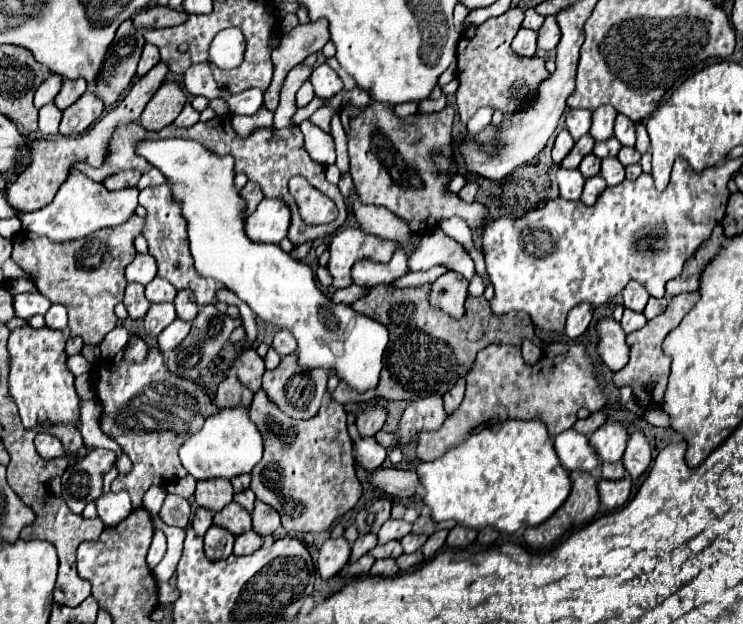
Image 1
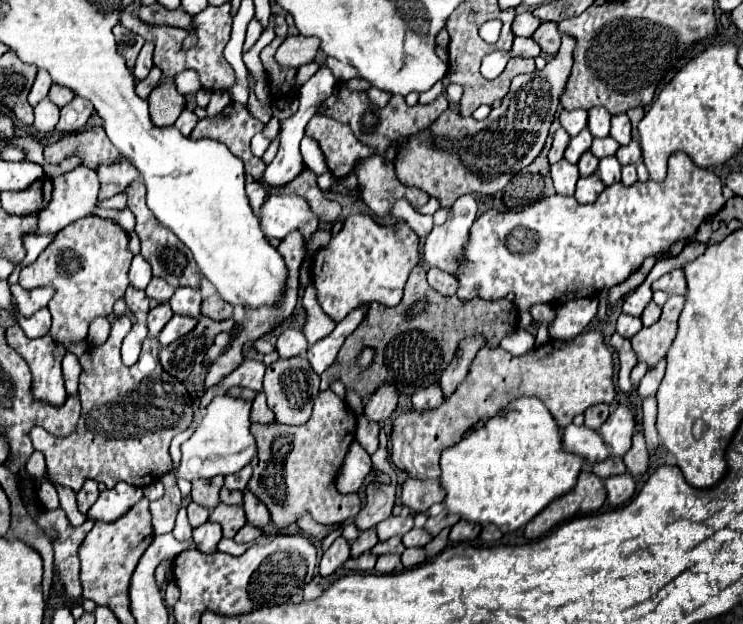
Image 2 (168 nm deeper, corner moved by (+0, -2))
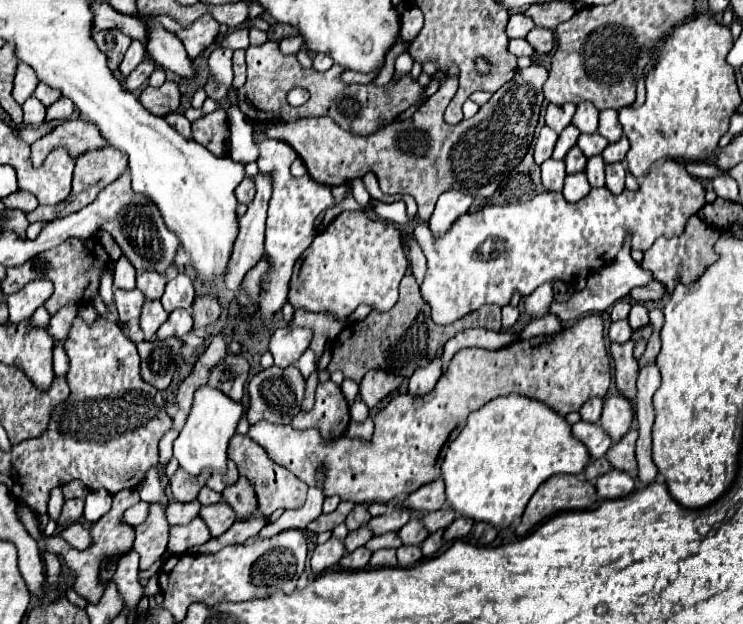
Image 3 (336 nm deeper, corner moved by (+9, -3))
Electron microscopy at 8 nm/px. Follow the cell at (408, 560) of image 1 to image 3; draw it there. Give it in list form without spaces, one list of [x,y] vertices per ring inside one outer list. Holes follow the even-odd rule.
[[[402,545],[396,549],[396,553],[398,553],[398,565],[400,567],[410,567],[422,559],[420,547],[412,547],[412,545]]]

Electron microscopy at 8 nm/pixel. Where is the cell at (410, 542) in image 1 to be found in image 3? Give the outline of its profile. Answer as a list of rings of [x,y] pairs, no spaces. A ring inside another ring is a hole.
[[[410,519],[400,531],[398,531],[400,539],[404,545],[420,545],[426,537],[428,537],[428,531],[424,529],[424,525],[418,521],[418,519]]]

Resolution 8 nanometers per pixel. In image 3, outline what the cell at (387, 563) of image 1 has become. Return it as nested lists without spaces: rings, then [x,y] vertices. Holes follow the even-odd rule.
[[[382,549],[382,551],[372,553],[370,567],[372,569],[378,569],[378,567],[396,567],[396,551],[394,549]]]

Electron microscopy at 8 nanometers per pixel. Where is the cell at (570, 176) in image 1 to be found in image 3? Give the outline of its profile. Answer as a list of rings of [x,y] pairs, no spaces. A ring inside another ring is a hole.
[[[548,159],[542,163],[542,183],[548,191],[562,191],[566,179],[566,165],[564,161]]]

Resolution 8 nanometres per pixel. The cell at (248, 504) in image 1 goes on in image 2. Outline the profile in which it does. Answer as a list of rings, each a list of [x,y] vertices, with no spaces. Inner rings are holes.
[[[221,488],[219,500],[221,500],[223,504],[243,504],[243,492],[231,492],[231,490],[227,490],[227,488]]]

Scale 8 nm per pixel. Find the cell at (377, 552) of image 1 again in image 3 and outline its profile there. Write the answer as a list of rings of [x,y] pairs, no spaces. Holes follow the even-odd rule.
[[[384,533],[380,537],[372,537],[368,545],[364,545],[368,551],[378,551],[378,549],[398,549],[402,545],[398,533]]]

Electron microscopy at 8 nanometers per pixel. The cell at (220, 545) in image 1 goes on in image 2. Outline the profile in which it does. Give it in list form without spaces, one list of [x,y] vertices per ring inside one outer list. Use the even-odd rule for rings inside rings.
[[[205,522],[203,526],[193,528],[193,540],[201,552],[211,554],[215,552],[217,542],[221,540],[221,526],[215,522]]]

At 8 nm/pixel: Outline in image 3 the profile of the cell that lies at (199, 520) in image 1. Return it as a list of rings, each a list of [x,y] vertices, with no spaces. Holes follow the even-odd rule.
[[[174,501],[166,509],[166,519],[168,519],[170,525],[186,525],[186,523],[190,523],[198,515],[200,507],[202,505],[198,501],[190,501],[190,503]]]

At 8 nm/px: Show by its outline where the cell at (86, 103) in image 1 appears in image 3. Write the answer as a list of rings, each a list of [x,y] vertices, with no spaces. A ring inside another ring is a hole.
[[[60,97],[56,103],[52,103],[46,111],[46,121],[64,121],[70,119],[74,113],[74,105],[72,101],[68,101],[66,97]]]

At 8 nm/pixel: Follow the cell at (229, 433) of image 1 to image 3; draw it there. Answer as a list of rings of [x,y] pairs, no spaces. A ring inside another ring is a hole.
[[[208,385],[204,389],[198,389],[194,395],[194,405],[192,405],[192,411],[186,419],[186,425],[180,431],[180,435],[174,439],[174,457],[178,459],[180,467],[184,471],[192,473],[194,477],[200,475],[204,469],[224,473],[228,469],[226,467],[228,441],[236,433],[242,413],[244,413],[242,403],[232,401],[228,395],[220,393],[218,389],[212,389]]]

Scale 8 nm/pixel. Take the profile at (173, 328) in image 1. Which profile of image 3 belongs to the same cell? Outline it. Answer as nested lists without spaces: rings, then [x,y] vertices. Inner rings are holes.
[[[176,309],[176,313],[170,313],[166,323],[158,329],[158,339],[168,339],[168,337],[182,337],[188,331],[192,331],[192,315],[186,309]]]

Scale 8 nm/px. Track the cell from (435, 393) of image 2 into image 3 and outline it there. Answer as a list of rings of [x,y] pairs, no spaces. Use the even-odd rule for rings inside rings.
[[[440,353],[436,357],[436,361],[432,361],[432,365],[426,365],[424,369],[416,369],[416,373],[410,379],[408,385],[408,393],[410,395],[426,395],[434,389],[434,385],[438,383],[442,371],[440,371]]]

